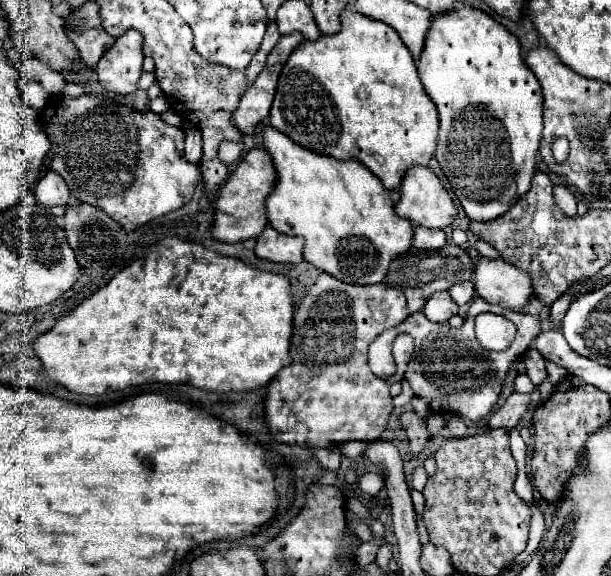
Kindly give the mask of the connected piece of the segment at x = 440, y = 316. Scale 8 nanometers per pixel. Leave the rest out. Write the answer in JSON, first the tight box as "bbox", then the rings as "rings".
{"bbox":[424,291,458,323],"rings":[[[440,291],[440,293],[434,293],[426,305],[424,305],[424,315],[434,321],[434,323],[446,323],[452,315],[458,313],[458,305],[452,303],[452,297],[446,293],[446,291]]]}

